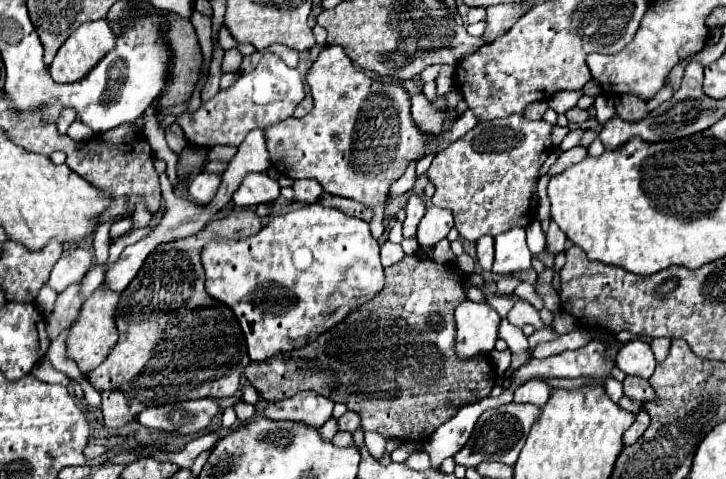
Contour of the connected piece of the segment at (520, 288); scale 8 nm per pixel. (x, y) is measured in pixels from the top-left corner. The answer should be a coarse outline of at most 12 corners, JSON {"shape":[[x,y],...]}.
{"shape":[[519,283],[513,295],[541,309],[543,301],[529,283]]}

